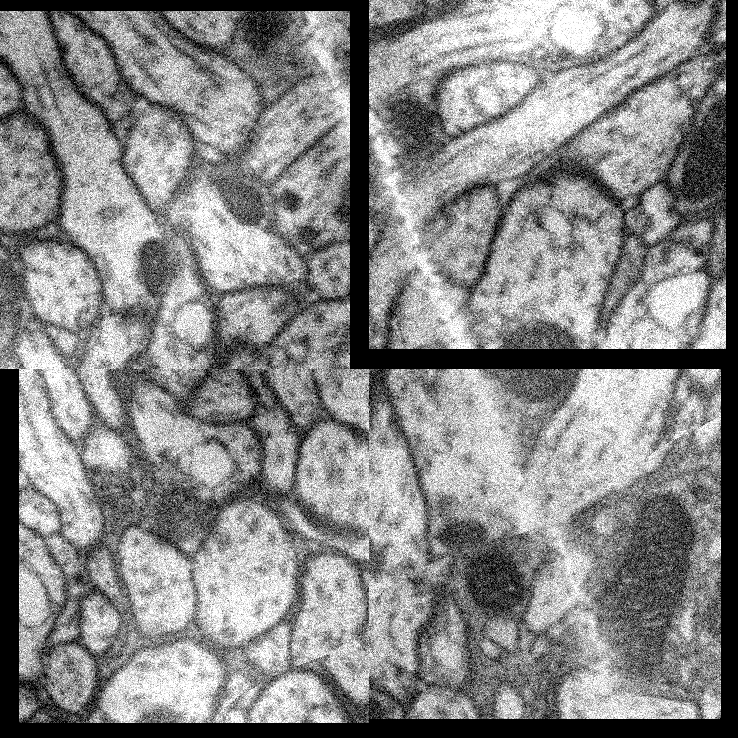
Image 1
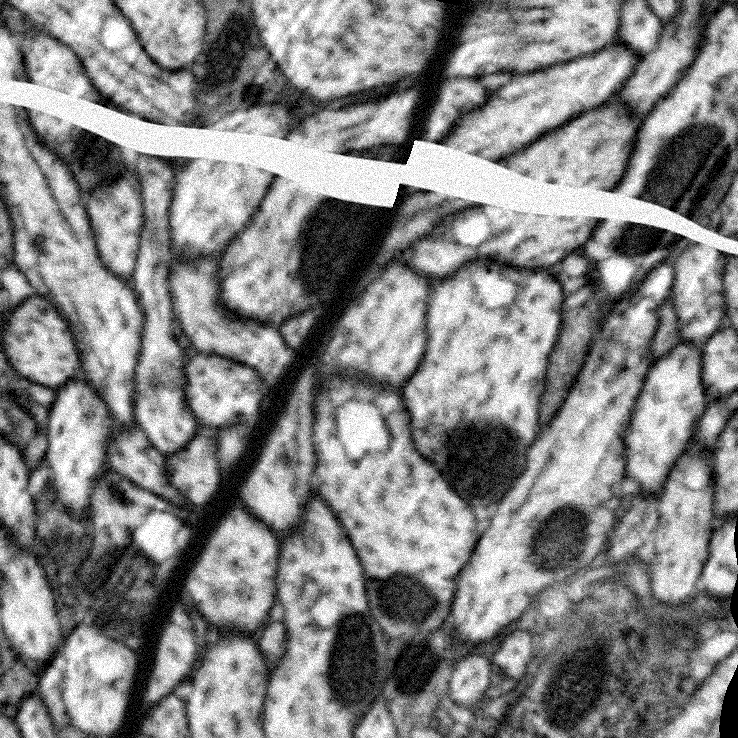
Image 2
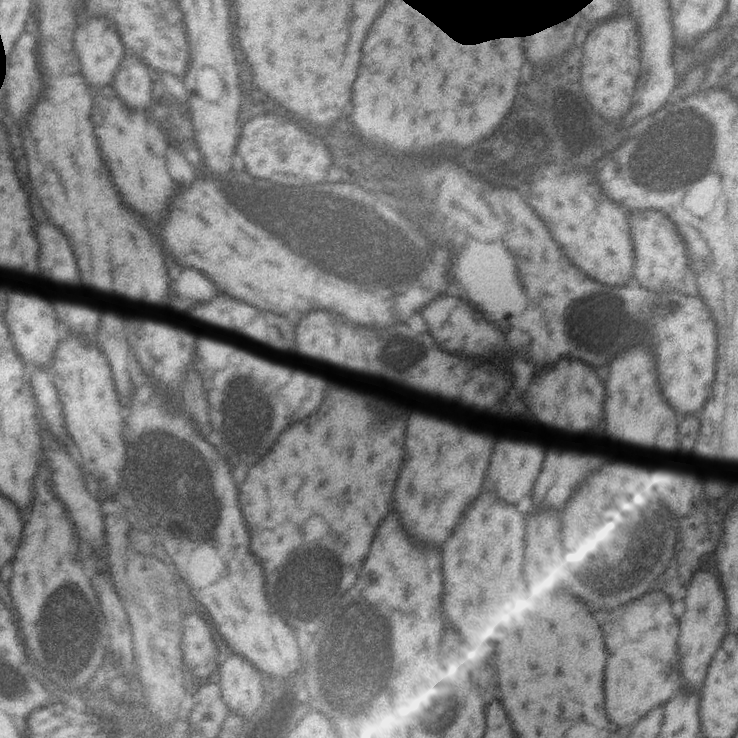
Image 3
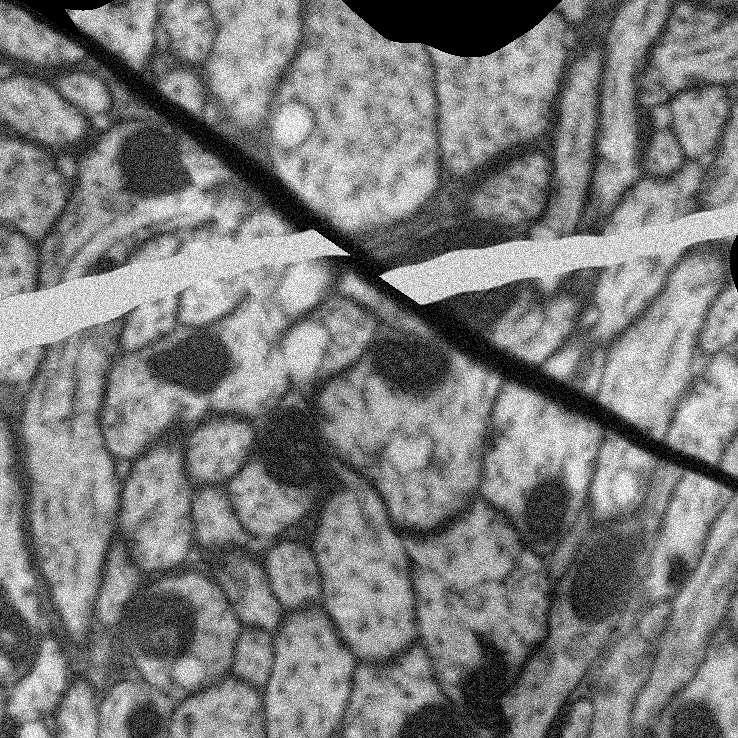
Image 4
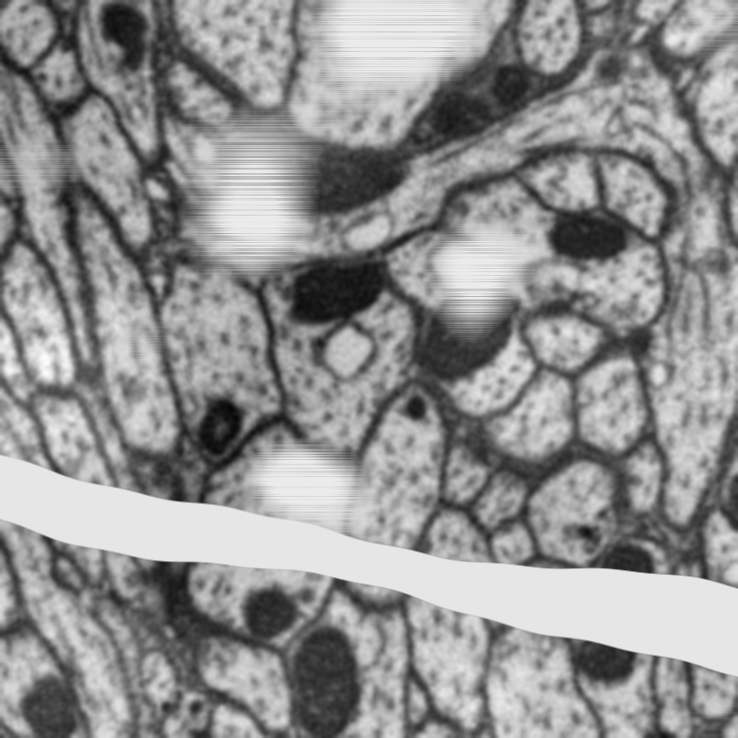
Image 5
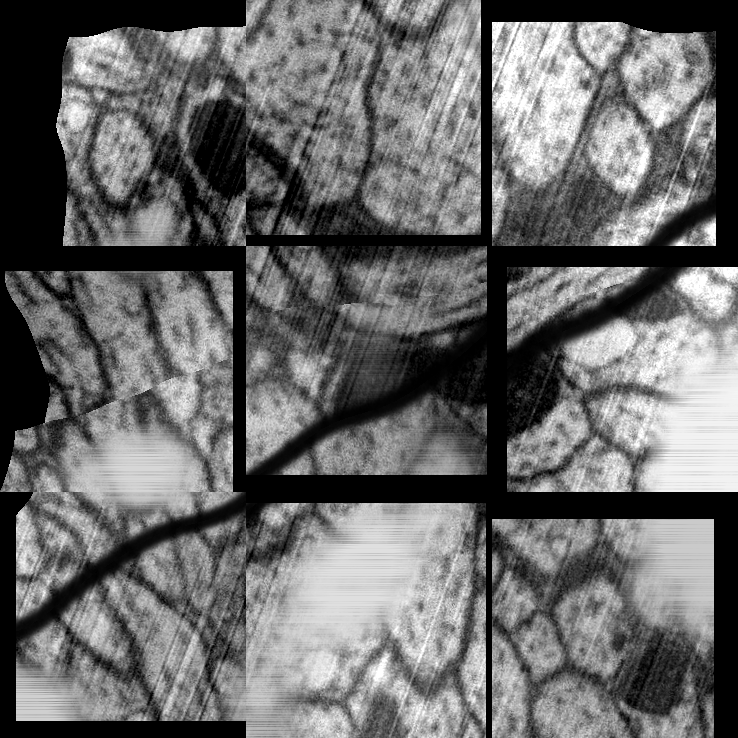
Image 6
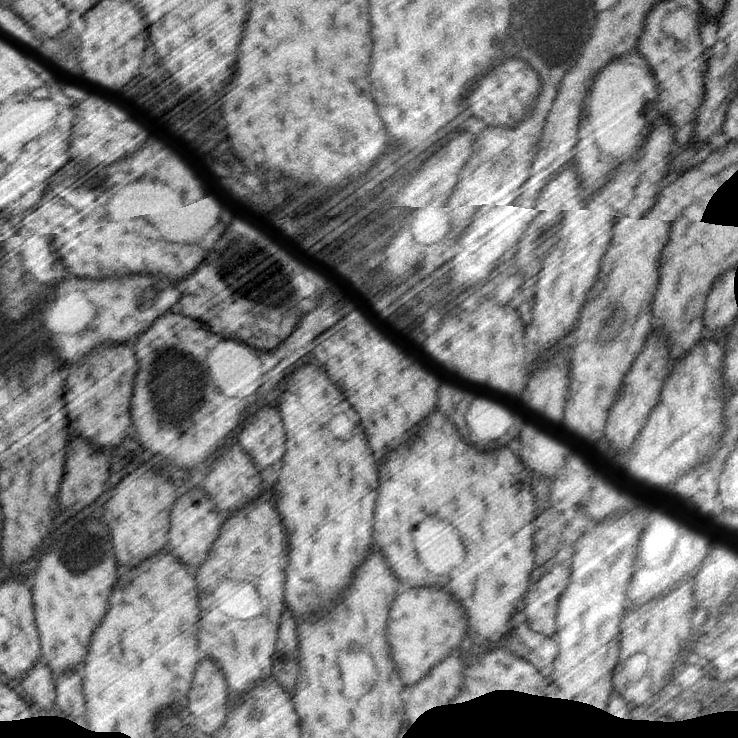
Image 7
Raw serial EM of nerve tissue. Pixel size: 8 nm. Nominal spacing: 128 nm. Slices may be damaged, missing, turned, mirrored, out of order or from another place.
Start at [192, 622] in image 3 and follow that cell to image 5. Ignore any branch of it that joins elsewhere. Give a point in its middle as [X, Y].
[158, 681]

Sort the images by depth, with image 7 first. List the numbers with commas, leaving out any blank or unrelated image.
7, 6, 5, 4, 3, 2, 1

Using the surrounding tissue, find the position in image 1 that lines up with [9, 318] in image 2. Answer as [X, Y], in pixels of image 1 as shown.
[46, 274]

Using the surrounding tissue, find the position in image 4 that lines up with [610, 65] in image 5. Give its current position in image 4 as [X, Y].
[157, 163]

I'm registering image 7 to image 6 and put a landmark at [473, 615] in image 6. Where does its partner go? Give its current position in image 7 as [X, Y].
[284, 484]

